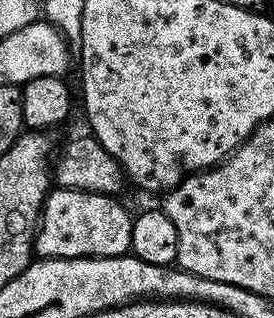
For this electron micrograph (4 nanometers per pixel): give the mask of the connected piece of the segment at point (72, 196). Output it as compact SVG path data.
M53 188L44 200L44 209L40 213L40 223L36 227L34 253L37 258L46 257L123 257L132 248L130 231L133 214L127 213L116 202L115 196L107 193L87 193L81 189Z

